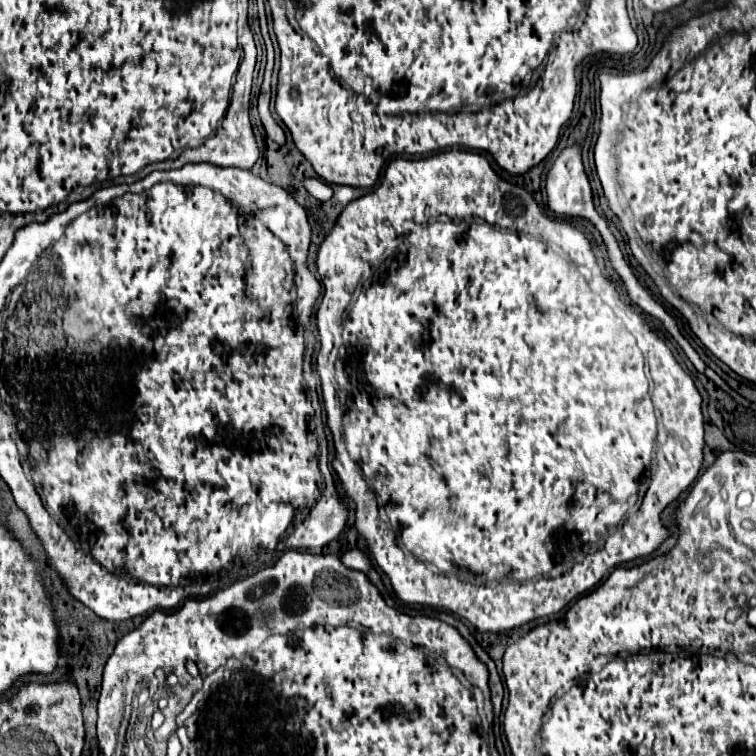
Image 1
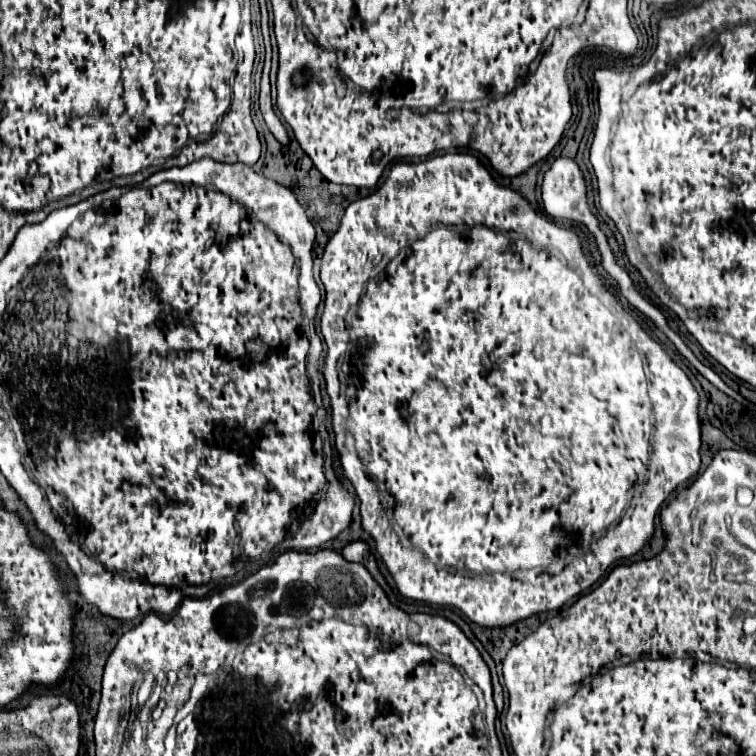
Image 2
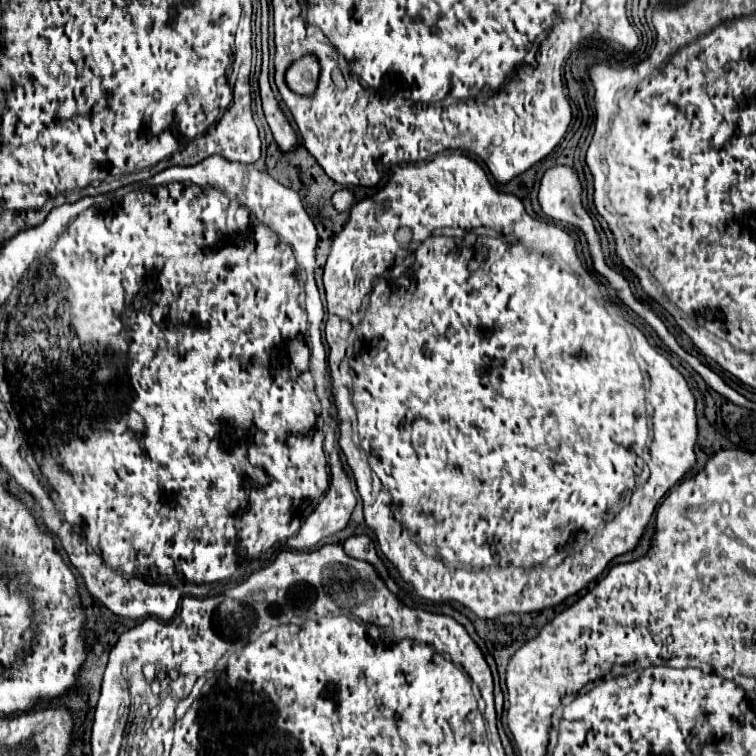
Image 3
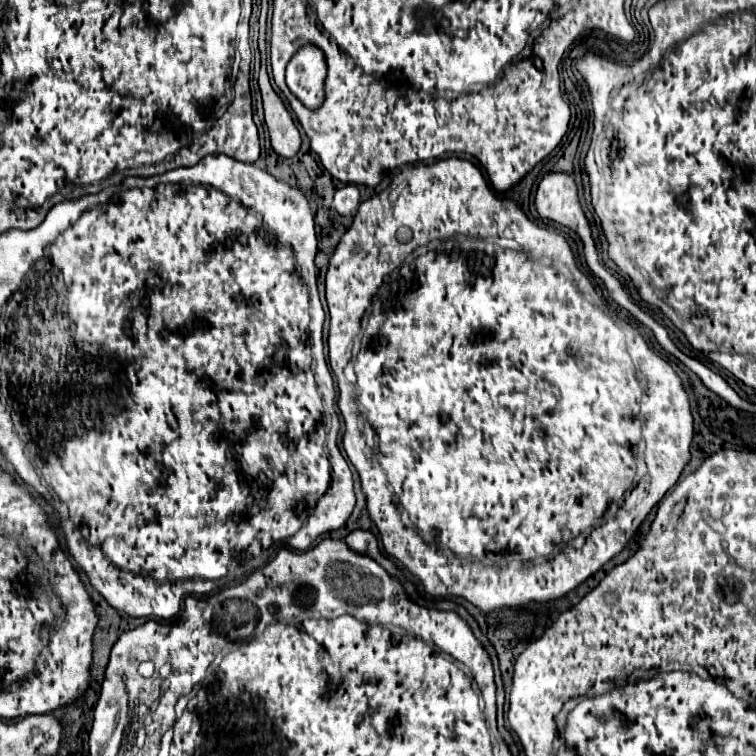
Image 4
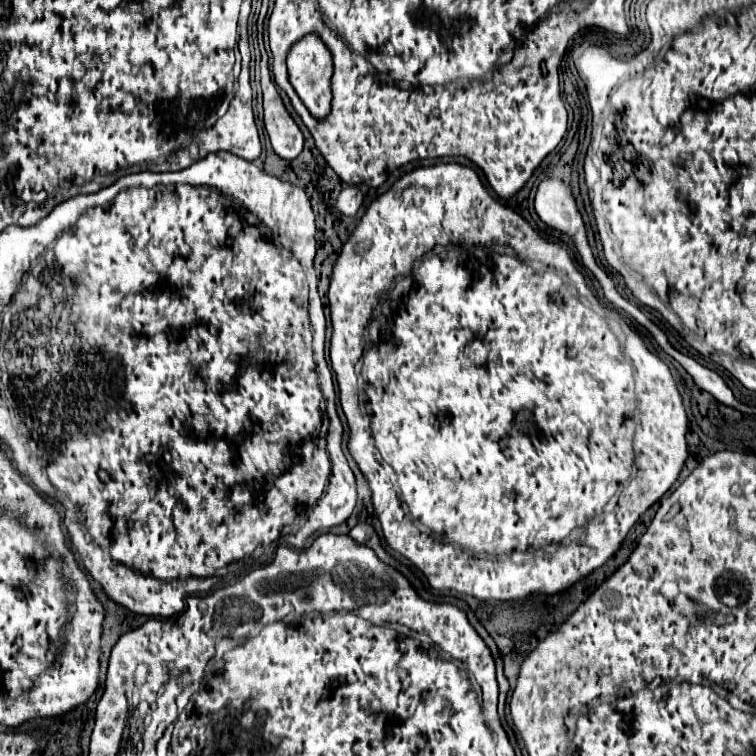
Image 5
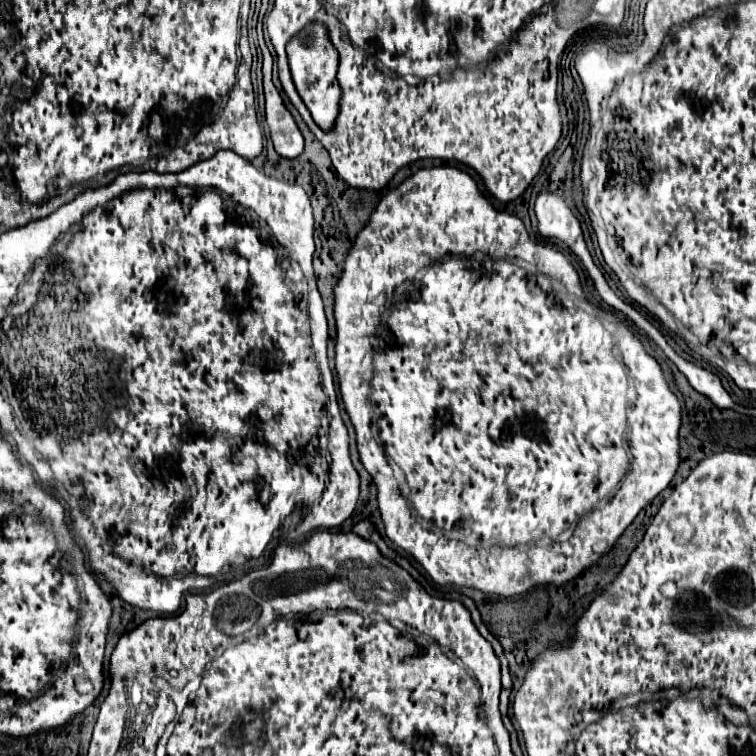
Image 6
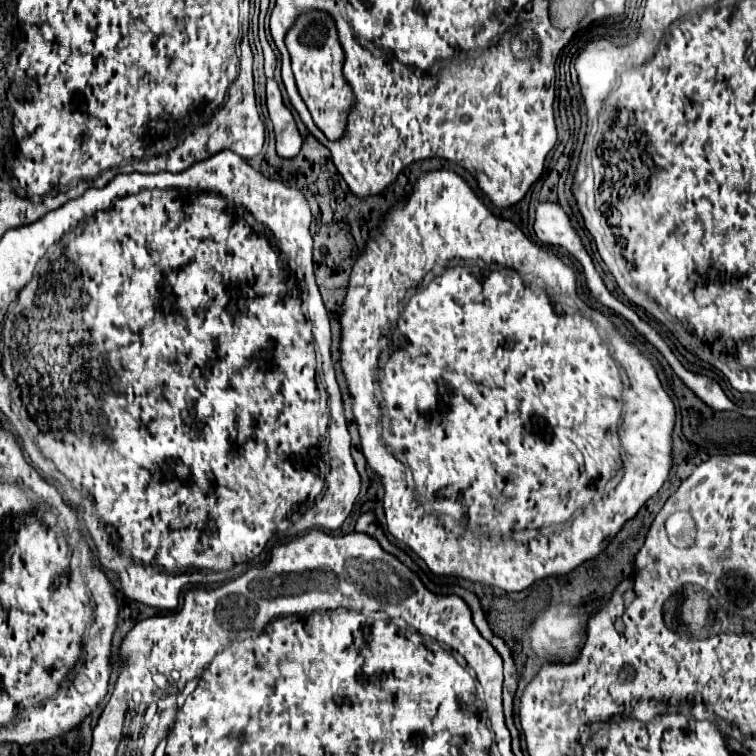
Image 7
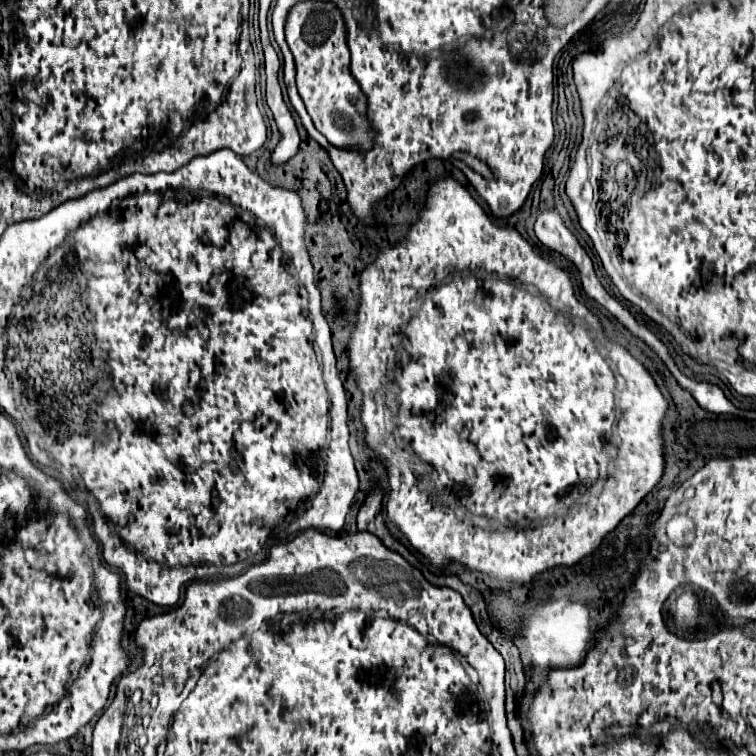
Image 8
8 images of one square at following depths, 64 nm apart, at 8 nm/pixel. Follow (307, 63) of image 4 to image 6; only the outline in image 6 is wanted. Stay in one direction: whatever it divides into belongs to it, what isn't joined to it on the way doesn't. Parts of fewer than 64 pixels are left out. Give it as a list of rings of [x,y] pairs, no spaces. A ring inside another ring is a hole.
[[[308,24],[292,40],[286,44],[288,60],[290,60],[290,70],[292,78],[296,84],[296,90],[304,104],[308,106],[314,122],[320,128],[326,128],[324,132],[332,130],[332,124],[336,124],[336,116],[340,110],[340,84],[336,84],[336,68],[338,68],[338,50],[334,48],[328,28],[324,24]]]

